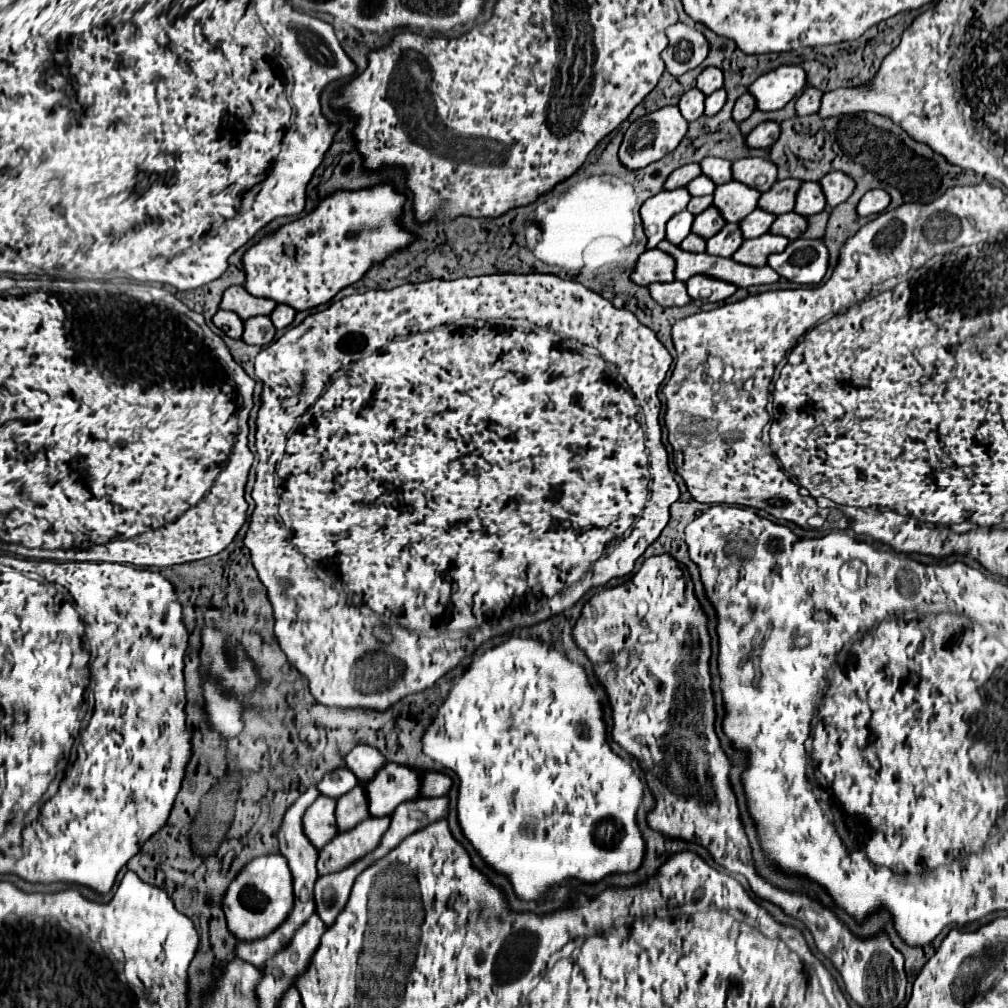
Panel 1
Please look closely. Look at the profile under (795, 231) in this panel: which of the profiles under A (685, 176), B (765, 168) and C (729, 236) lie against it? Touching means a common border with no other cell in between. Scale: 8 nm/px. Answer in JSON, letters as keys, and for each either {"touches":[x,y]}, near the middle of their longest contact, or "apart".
{"A":"apart","B":"apart","C":"apart"}

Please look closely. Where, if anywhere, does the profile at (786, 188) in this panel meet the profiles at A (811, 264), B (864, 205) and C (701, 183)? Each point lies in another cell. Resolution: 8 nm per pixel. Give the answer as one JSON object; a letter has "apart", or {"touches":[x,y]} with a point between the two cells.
{"A":"apart","B":"apart","C":"apart"}

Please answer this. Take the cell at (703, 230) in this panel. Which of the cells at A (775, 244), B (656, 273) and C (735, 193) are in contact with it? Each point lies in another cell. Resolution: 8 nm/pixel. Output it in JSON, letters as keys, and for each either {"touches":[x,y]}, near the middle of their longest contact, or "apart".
{"A":"apart","B":"apart","C":{"touches":[719,214]}}

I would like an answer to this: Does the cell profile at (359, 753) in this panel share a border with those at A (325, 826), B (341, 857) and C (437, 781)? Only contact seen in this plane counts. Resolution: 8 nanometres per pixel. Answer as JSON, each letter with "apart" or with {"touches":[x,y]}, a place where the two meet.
{"A":"apart","B":"apart","C":"apart"}

